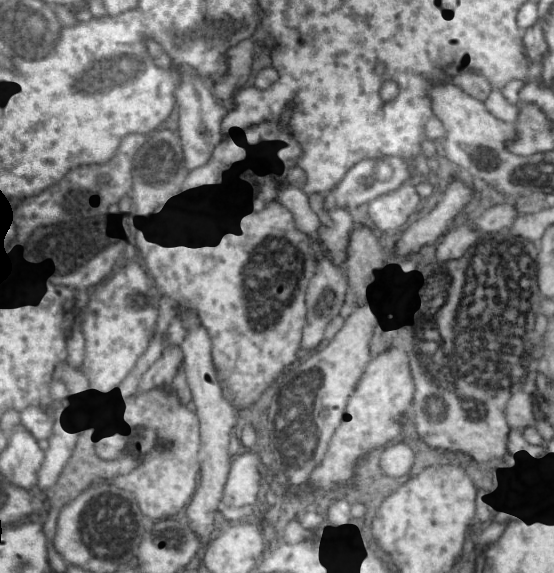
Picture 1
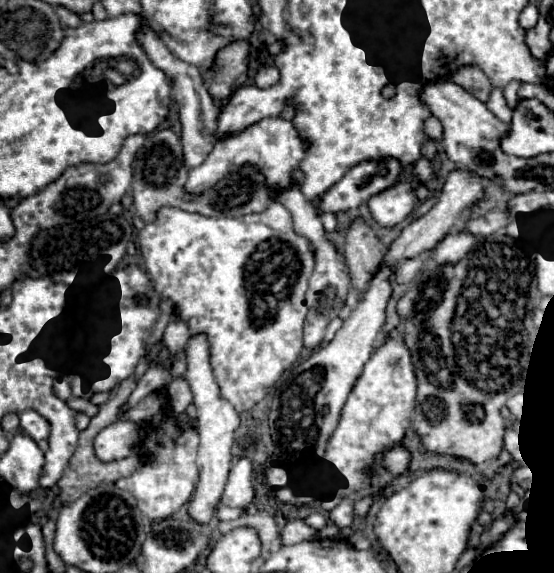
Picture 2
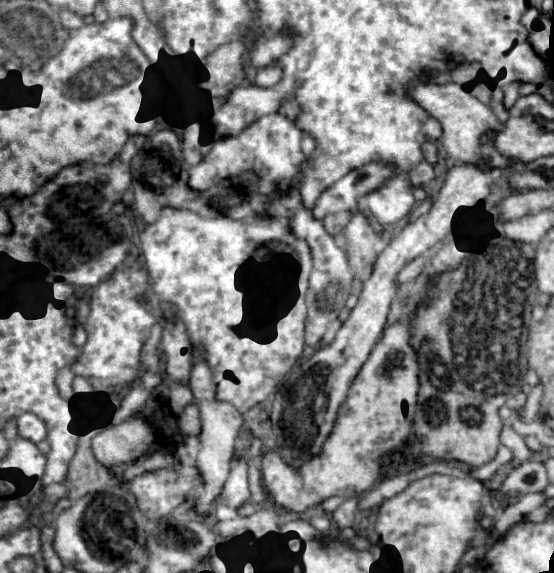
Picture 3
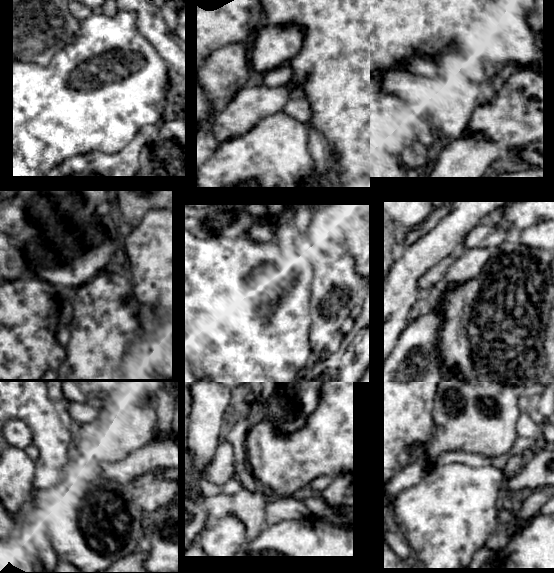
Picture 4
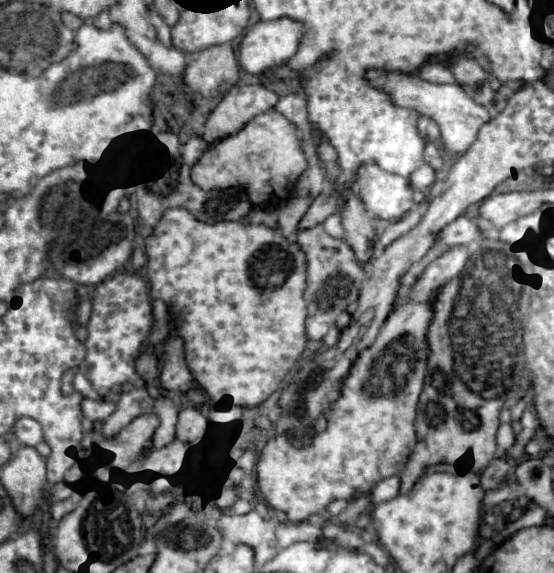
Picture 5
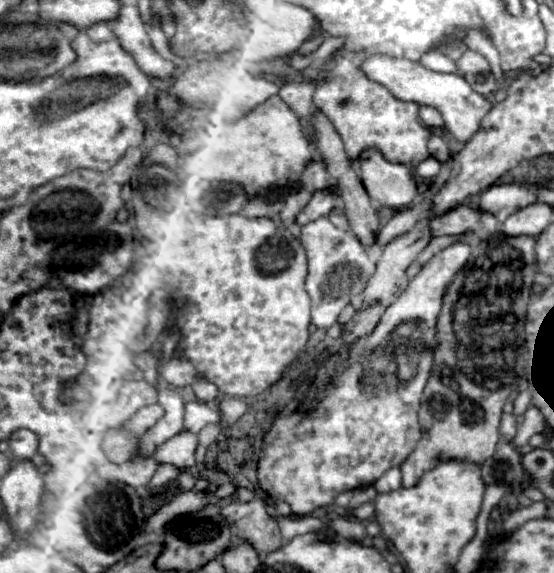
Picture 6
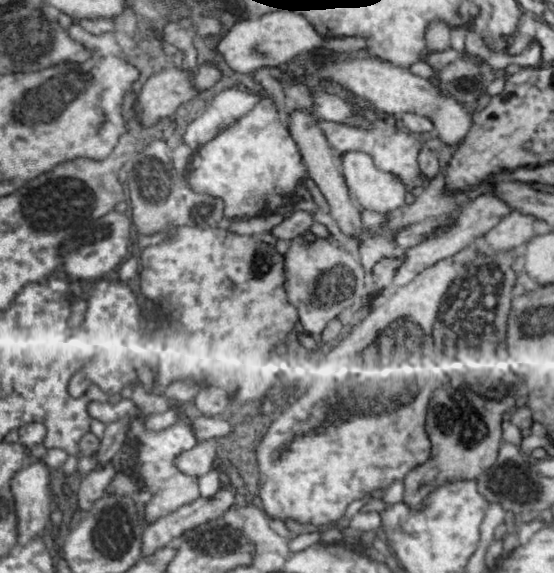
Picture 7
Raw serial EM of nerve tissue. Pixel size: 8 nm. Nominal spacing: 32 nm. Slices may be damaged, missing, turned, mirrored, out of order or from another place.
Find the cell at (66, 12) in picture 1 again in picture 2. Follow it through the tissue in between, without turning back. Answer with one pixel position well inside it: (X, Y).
(68, 19)

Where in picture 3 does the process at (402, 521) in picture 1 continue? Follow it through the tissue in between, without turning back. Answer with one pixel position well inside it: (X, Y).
(427, 529)

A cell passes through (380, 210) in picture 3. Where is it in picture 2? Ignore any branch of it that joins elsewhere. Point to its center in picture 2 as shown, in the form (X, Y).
(391, 208)

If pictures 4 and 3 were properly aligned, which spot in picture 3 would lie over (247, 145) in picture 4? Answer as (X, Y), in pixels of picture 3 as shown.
(240, 144)

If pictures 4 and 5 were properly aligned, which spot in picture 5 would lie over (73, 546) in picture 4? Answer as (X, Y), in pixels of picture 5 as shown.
(76, 553)

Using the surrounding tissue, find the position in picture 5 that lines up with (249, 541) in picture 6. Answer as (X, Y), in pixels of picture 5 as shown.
(245, 550)

